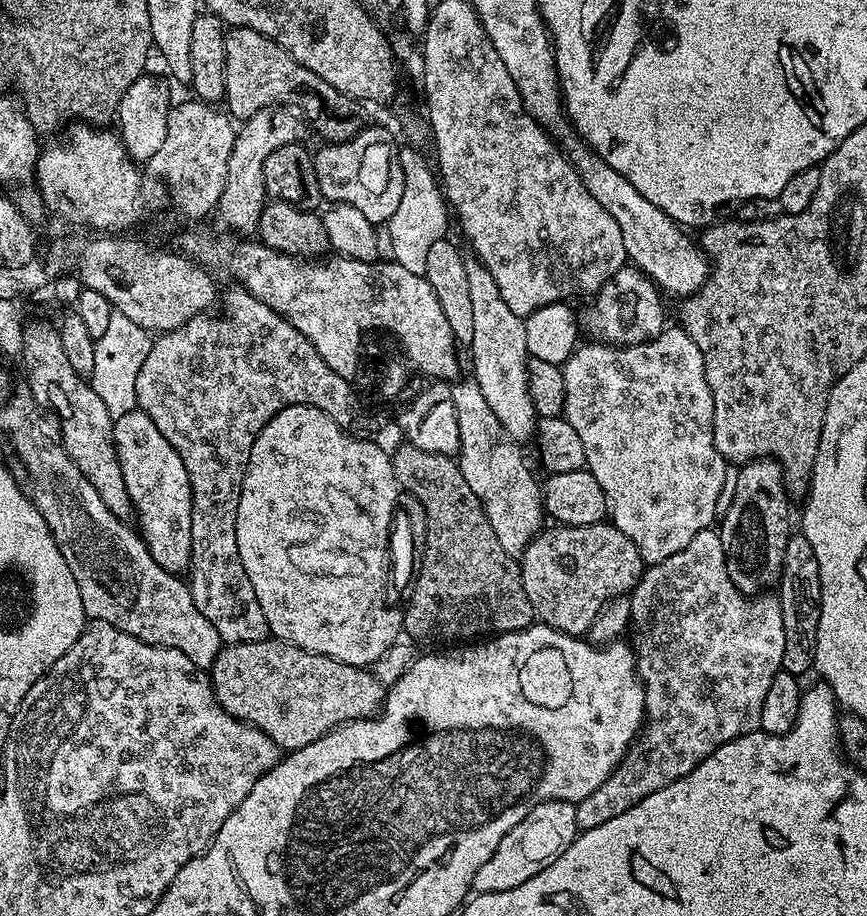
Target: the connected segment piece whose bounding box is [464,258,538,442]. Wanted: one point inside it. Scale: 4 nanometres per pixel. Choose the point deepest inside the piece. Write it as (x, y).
(500, 357)

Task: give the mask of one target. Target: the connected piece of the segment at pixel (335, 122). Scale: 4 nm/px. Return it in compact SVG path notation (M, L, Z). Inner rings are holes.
M232 28L226 35L226 90L223 103L237 121L248 120L255 112L269 106L280 106L283 100L293 100L305 108L303 119L316 127L324 142L339 142L356 135L361 127L361 105L333 90L318 74L302 66L294 57L282 50L258 30ZM324 100L328 105L324 105Z

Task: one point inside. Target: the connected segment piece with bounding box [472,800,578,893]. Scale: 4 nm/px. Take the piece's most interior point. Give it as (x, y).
(548, 831)

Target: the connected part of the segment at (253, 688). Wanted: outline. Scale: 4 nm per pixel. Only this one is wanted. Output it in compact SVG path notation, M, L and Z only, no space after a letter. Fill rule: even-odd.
M273 636L258 642L225 645L212 664L210 679L219 704L227 713L246 721L255 728L262 729L286 752L308 746L310 742L324 737L326 733L332 732L341 724L367 719L375 713L380 698L379 694L377 696L374 693L380 685L369 669L352 667L329 656L304 651L292 643L286 643L285 640L279 640Z

